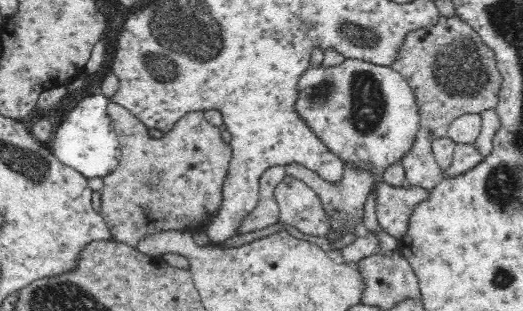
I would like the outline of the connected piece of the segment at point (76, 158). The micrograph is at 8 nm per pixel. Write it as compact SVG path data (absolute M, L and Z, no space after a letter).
M103 94L84 97L67 113L67 117L59 123L55 135L52 135L51 153L87 179L110 175L120 160L120 143L111 126L111 118L107 112L108 103L109 99Z

